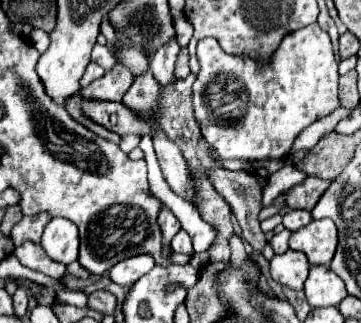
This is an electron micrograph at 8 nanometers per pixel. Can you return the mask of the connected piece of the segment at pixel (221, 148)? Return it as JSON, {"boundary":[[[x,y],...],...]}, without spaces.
{"boundary":[[[309,24],[285,36],[277,52],[273,54],[269,66],[253,62],[251,58],[239,58],[221,52],[215,38],[203,38],[197,44],[197,58],[201,64],[201,72],[197,74],[197,80],[193,84],[195,118],[201,124],[203,138],[225,160],[229,158],[239,158],[245,162],[257,162],[269,158],[281,160],[291,152],[293,142],[301,130],[305,130],[315,120],[329,116],[333,110],[341,106],[337,96],[337,82],[339,82],[337,60],[333,56],[331,40],[319,28],[319,24]]]}

